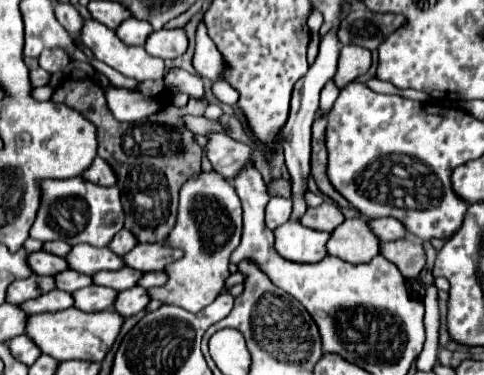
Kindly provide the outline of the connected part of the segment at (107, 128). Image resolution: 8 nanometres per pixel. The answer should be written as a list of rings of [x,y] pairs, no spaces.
[[[66,79],[52,95],[54,103],[64,103],[80,111],[98,129],[98,155],[112,165],[118,175],[118,189],[122,191],[122,205],[126,213],[126,229],[130,229],[140,243],[164,241],[176,225],[178,191],[194,175],[202,171],[204,147],[194,139],[194,133],[184,127],[184,115],[204,115],[206,99],[188,99],[186,107],[164,103],[162,119],[148,119],[138,123],[116,121],[108,109],[104,89],[94,79],[74,81]]]

